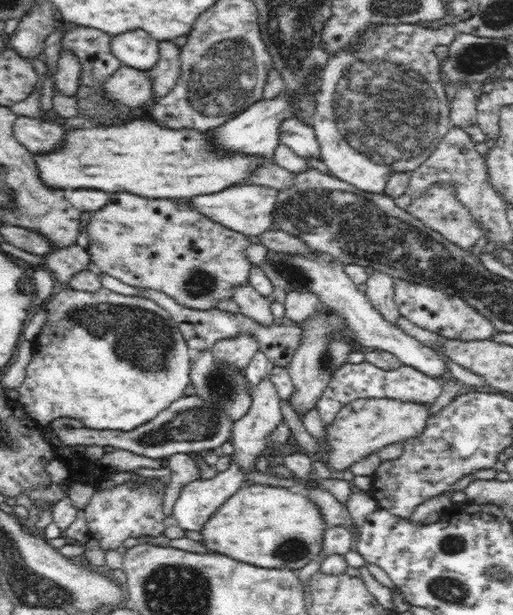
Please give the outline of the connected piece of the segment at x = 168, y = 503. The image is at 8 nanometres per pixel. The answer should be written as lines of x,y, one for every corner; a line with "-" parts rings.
176,453
167,458
171,475
163,495
163,513
165,517
171,516
174,503
180,495
182,488
189,482
200,480
201,472
195,464
195,455

